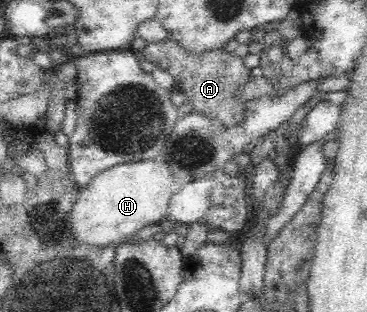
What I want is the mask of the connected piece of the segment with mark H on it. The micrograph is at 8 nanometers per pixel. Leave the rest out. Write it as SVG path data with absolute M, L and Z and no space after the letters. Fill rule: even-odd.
M141 160L117 164L99 172L85 186L79 189L79 195L70 210L70 226L76 232L74 238L92 244L92 246L110 246L110 244L120 244L126 238L136 236L144 226L160 222L169 210L169 202L176 192L177 182L166 162L156 162L156 160Z

